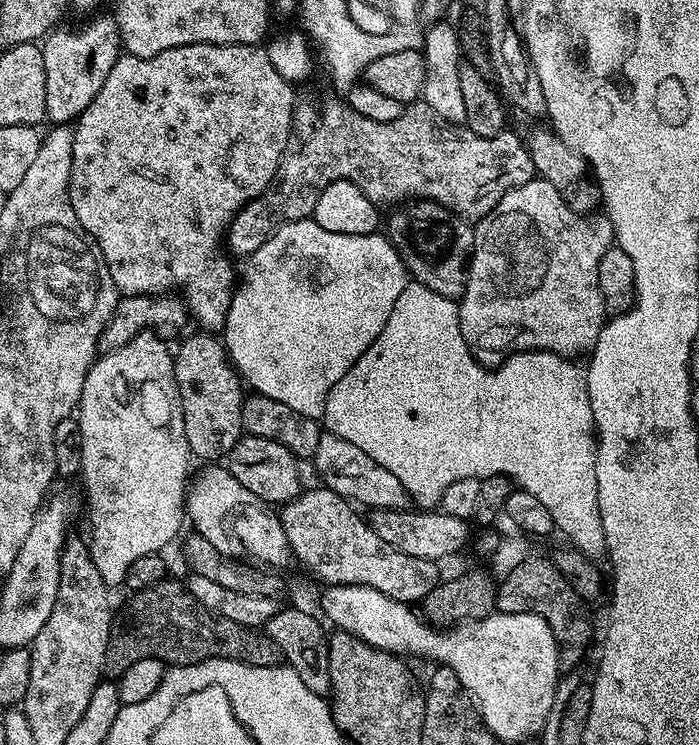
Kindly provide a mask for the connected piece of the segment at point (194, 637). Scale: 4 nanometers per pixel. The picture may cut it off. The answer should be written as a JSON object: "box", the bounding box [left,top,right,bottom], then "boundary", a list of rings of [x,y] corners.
{"box":[106,578,282,674],"boundary":[[[165,578],[160,583],[154,584],[149,588],[137,591],[135,595],[132,596],[132,633],[129,636],[124,636],[119,640],[119,638],[113,639],[111,641],[108,655],[106,657],[106,668],[110,673],[119,674],[124,672],[128,667],[130,667],[134,662],[138,662],[142,658],[150,658],[151,656],[155,660],[163,660],[165,665],[175,666],[178,664],[197,664],[203,660],[209,660],[209,658],[230,658],[231,660],[242,660],[246,664],[253,664],[254,666],[274,666],[275,664],[280,664],[282,657],[280,654],[280,648],[277,646],[267,634],[261,634],[255,628],[247,628],[242,626],[238,622],[230,622],[230,618],[222,618],[221,616],[215,616],[210,610],[206,610],[203,606],[198,603],[195,598],[188,593],[187,587],[183,583],[180,584],[172,578]]]}

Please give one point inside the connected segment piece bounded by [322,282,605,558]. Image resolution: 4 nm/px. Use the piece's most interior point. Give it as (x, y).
(417, 401)

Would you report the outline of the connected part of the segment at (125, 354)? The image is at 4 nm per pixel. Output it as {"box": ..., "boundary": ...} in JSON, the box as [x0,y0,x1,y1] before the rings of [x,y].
{"box":[78,330,190,586],"boundary":[[[151,330],[138,334],[138,338],[126,342],[126,346],[103,353],[93,360],[82,386],[78,405],[82,434],[82,466],[79,475],[84,476],[88,520],[92,523],[88,553],[92,555],[94,566],[98,566],[98,574],[102,574],[102,582],[110,586],[123,585],[127,571],[138,558],[163,553],[164,547],[179,534],[180,523],[186,520],[190,453],[182,418],[180,391],[174,378],[174,356],[170,348],[168,352],[168,348],[169,345]]]}

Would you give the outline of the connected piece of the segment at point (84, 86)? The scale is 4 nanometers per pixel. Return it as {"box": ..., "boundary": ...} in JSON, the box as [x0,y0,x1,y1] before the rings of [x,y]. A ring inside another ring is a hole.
{"box":[43,15,122,125],"boundary":[[[93,15],[77,28],[57,26],[43,37],[46,66],[46,117],[53,125],[71,125],[94,102],[102,82],[106,82],[114,62],[122,55],[118,26],[111,15]],[[93,19],[93,20],[92,20]]]}

